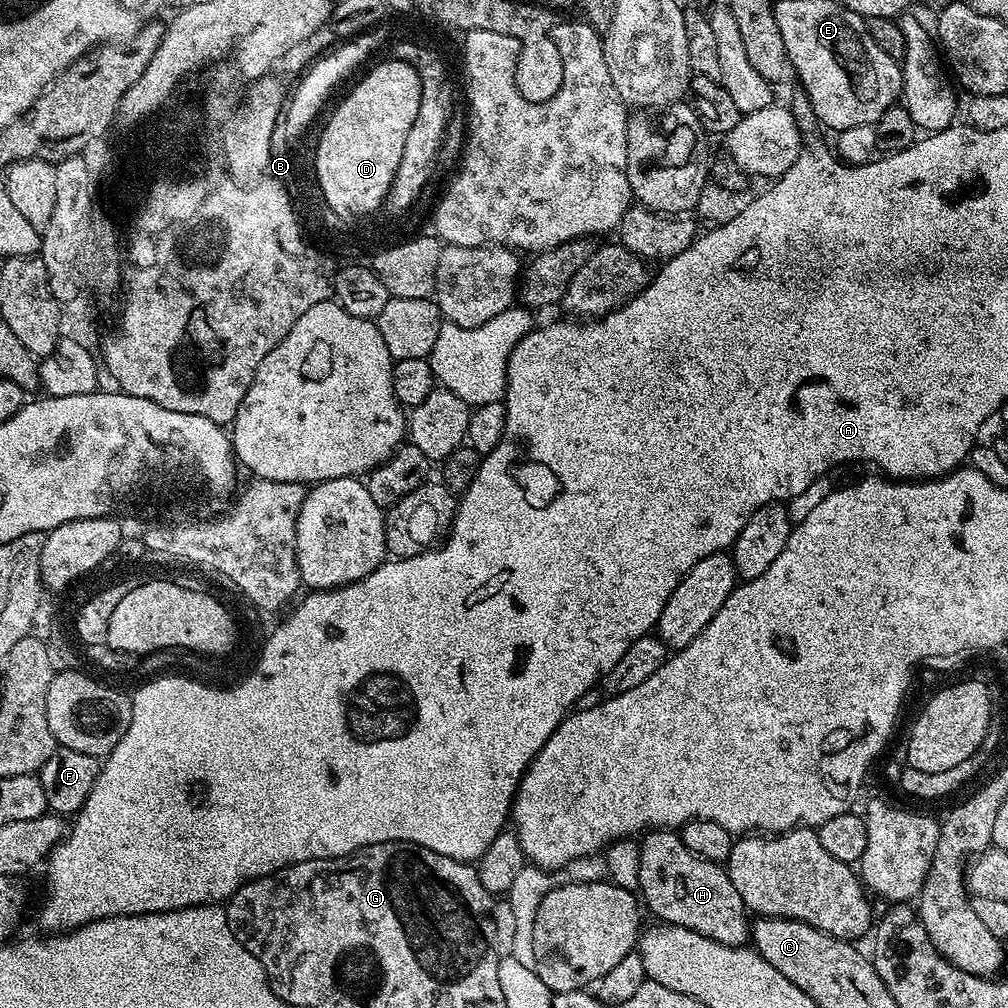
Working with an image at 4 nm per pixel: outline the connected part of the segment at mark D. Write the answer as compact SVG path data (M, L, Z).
M388 64L361 84L351 100L336 113L336 119L332 120L331 128L328 128L320 148L320 177L328 200L340 209L340 212L364 212L365 209L375 208L377 201L384 195L388 177L392 175L392 169L396 167L396 160L400 157L405 132L408 131L408 125L412 123L416 113L419 84L413 72L403 64Z

